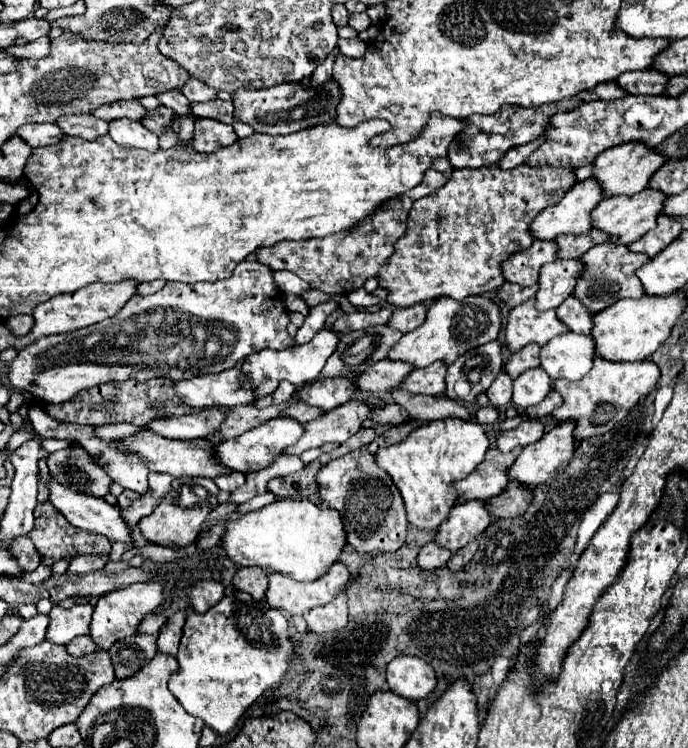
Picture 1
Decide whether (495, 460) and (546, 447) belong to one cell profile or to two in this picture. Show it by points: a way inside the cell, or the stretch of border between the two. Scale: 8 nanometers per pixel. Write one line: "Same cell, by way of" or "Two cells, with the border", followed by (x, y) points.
Two cells, with the border (509, 480), (509, 468), (512, 466), (512, 463), (516, 461), (518, 455), (522, 452), (522, 448)

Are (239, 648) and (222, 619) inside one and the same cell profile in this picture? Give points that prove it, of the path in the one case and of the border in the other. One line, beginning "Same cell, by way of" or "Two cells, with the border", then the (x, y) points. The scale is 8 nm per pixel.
Same cell, by way of (220, 636)

